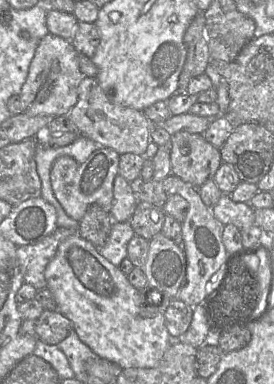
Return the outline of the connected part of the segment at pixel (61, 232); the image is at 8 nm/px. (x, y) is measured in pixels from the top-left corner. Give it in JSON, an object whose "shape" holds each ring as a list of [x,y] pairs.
{"shape":[[[56,227],[41,241],[17,247],[17,258],[25,283],[32,285],[38,291],[47,288],[45,268],[55,256],[59,244],[72,234],[77,234],[77,232]]]}

